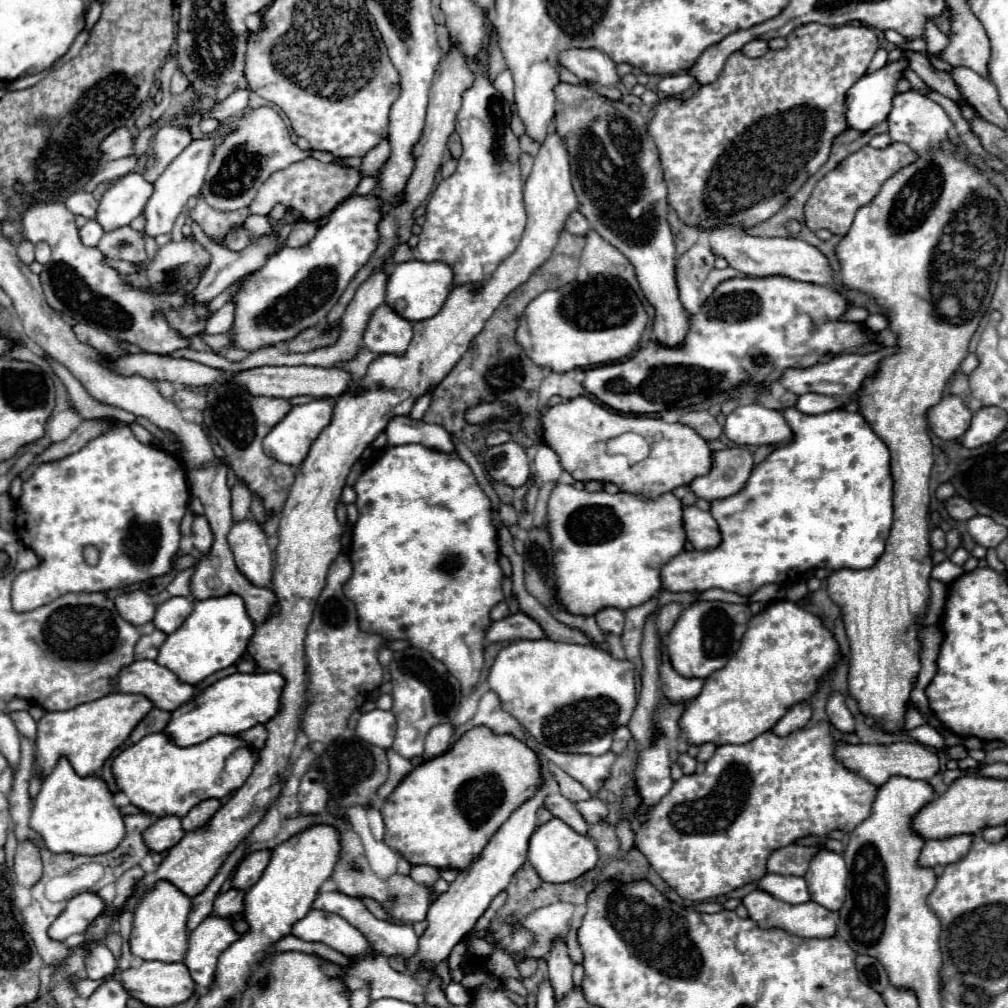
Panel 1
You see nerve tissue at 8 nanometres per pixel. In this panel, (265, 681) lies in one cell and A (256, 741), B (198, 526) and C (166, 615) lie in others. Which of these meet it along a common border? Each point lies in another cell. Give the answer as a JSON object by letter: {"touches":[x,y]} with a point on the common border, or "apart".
{"A":{"touches":[248,729]},"B":"apart","C":"apart"}

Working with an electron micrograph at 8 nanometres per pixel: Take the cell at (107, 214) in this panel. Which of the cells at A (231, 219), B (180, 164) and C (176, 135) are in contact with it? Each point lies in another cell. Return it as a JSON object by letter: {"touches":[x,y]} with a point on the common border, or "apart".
{"A":"apart","B":{"touches":[148,198]},"C":{"touches":[146,180]}}

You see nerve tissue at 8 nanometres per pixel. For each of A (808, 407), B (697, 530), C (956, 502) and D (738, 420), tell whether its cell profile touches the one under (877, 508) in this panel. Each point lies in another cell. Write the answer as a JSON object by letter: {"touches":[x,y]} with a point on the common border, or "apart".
{"A":{"touches":[814,414]},"B":{"touches":[719,534]},"C":"apart","D":{"touches":[789,428]}}

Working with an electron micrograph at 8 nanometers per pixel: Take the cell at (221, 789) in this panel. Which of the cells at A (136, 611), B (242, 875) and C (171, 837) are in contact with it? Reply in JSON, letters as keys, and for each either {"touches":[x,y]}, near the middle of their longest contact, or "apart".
{"A":"apart","B":"apart","C":{"touches":[169,814]}}

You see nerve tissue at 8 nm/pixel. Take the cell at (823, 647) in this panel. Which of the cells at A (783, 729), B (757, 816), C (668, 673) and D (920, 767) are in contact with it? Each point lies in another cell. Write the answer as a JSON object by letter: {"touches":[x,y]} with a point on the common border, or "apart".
{"A":{"touches":[785,713]},"B":{"touches":[744,742]},"C":{"touches":[698,694]},"D":"apart"}

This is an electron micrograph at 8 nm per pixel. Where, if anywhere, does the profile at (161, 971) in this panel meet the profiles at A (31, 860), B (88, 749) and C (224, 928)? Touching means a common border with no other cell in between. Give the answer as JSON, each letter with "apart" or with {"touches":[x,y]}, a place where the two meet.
{"A":"apart","B":"apart","C":{"touches":[189,974]}}

